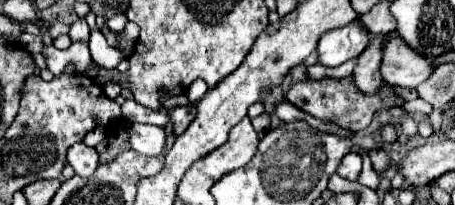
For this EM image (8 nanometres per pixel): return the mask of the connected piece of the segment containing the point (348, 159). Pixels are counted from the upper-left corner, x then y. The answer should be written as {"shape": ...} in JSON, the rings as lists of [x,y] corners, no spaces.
{"shape":[[[349,152],[341,160],[341,164],[337,168],[337,174],[341,178],[347,178],[347,180],[357,180],[359,178],[359,172],[361,172],[361,156],[357,152]]]}

